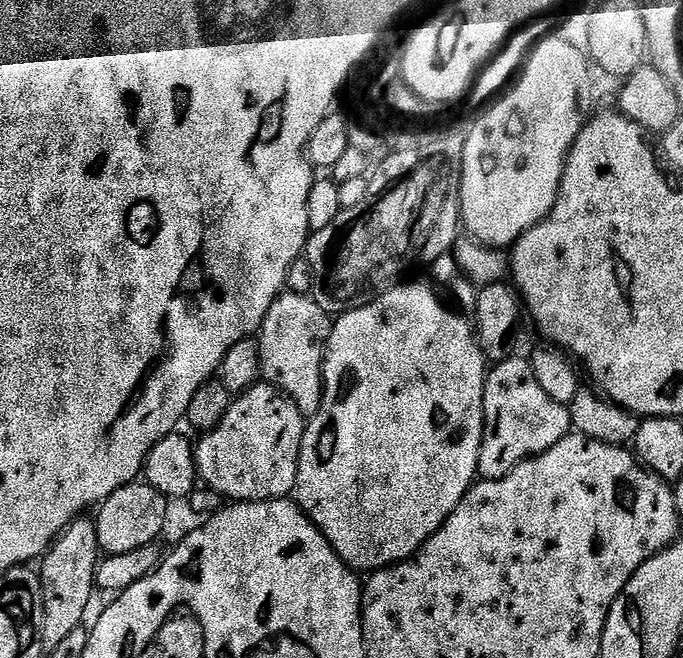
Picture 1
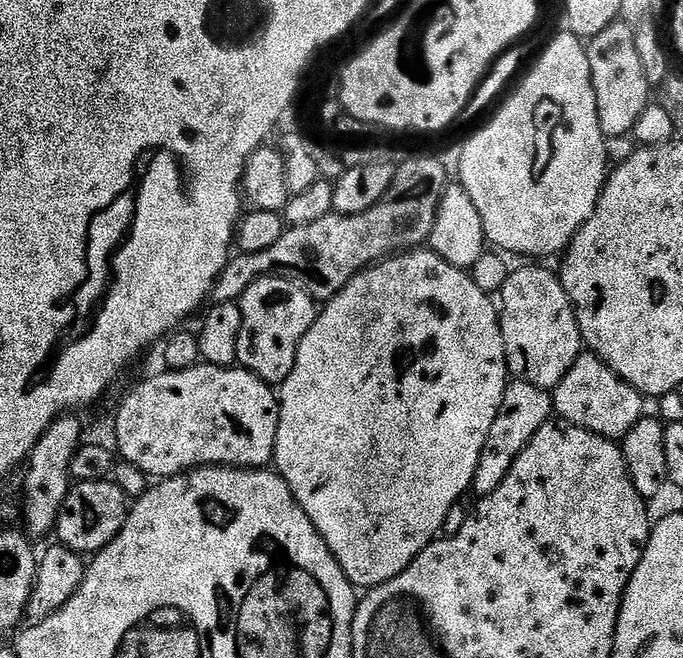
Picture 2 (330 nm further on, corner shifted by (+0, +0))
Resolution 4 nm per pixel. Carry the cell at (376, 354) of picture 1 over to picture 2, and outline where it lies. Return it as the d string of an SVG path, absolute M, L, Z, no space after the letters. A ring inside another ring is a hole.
M421 246L411 252L389 256L365 268L319 309L314 326L310 326L306 338L302 338L300 356L294 358L294 370L290 370L290 378L286 378L278 388L280 421L274 468L286 486L290 486L294 498L310 522L314 522L318 534L353 586L360 590L371 590L379 584L390 582L410 566L413 558L427 544L441 535L440 527L447 522L452 507L459 502L464 491L467 493L471 489L482 446L486 446L490 426L494 426L494 418L498 418L509 383L497 301L489 293L478 290L467 271L443 261L427 247Z

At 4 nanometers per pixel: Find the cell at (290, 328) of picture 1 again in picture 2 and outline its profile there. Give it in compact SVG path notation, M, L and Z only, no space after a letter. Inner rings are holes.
M263 276L255 280L239 298L242 310L242 334L238 334L238 354L236 364L252 372L269 386L279 386L286 378L290 378L290 370L294 370L294 358L300 356L302 338L314 326L318 315L317 301L313 300L306 290L302 290L294 282L281 276Z

